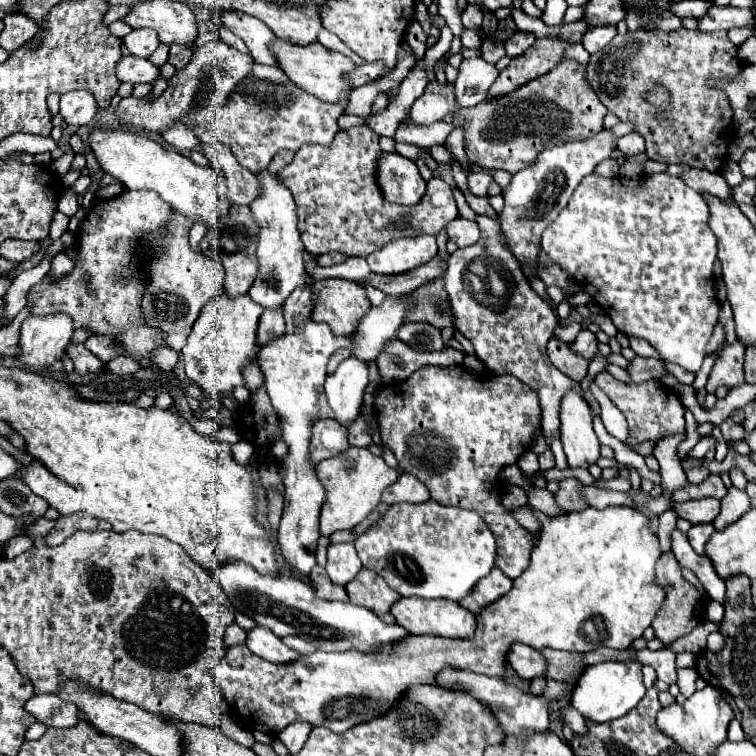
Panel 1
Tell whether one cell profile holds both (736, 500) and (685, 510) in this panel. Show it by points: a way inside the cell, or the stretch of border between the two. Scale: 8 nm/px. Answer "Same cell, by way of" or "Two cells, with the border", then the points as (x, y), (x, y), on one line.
Two cells, with the border (712, 524), (713, 520), (720, 514), (721, 500)

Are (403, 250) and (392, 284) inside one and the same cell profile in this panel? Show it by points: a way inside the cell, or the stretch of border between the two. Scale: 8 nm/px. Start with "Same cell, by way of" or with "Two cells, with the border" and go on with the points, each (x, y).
Two cells, with the border (371, 273), (401, 275), (429, 263), (437, 256)

